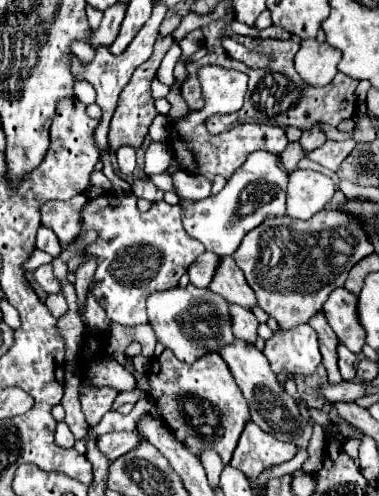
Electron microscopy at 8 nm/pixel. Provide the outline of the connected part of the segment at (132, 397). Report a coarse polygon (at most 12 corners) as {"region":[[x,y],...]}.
{"region":[[135,388],[128,392],[119,392],[111,410],[117,410],[121,404],[135,404],[146,396]]}

